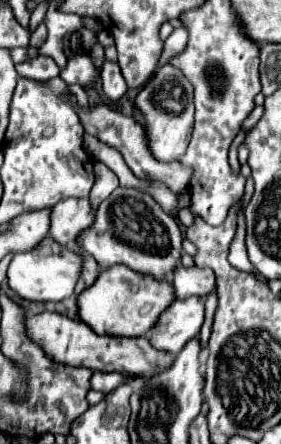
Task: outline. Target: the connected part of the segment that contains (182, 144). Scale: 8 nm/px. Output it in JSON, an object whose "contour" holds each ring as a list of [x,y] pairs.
{"contour":[[[164,64],[148,80],[148,84],[138,92],[134,106],[146,120],[146,140],[148,140],[148,148],[152,156],[158,162],[178,162],[188,148],[192,126],[194,126],[192,84],[184,78],[180,70]]]}

